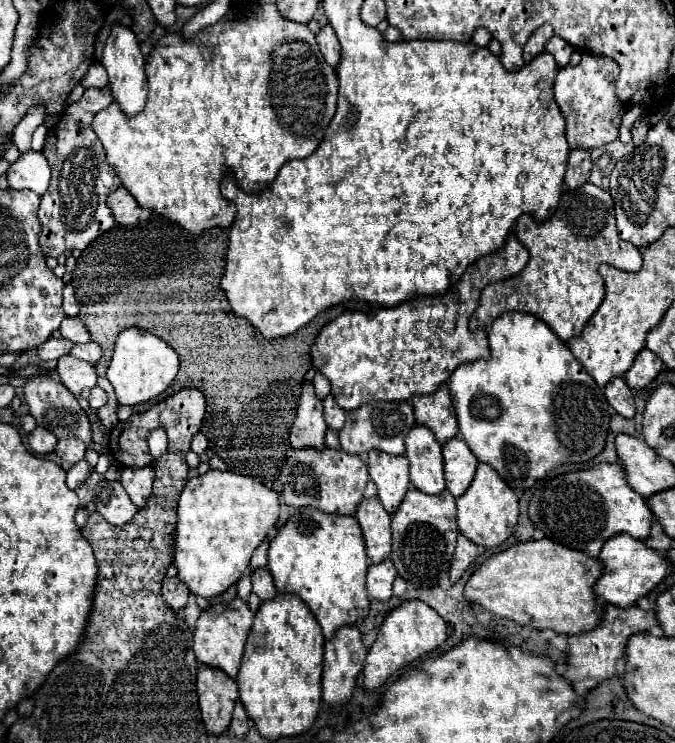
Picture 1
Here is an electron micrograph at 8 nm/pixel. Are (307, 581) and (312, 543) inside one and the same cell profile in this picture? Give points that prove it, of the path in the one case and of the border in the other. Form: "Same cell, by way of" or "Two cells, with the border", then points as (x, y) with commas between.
Same cell, by way of (306, 561)

